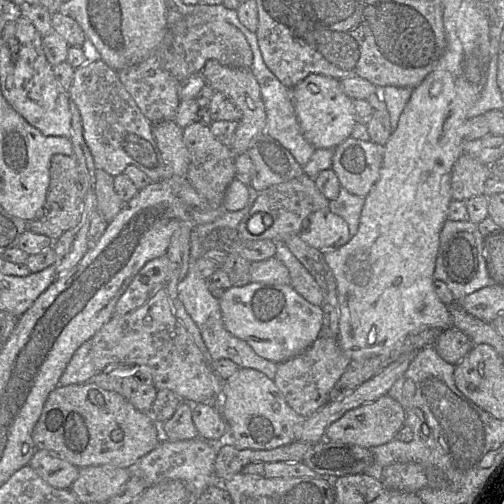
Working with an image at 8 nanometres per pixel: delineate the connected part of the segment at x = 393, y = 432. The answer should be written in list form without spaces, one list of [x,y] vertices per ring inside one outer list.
[[[388,394],[376,401],[347,411],[330,424],[325,432],[326,440],[358,445],[367,449],[380,446],[394,439],[404,426],[405,412],[399,402]]]

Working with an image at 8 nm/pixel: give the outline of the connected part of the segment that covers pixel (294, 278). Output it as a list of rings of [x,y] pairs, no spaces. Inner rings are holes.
[[[274,242],[276,246],[275,258],[280,260],[289,270],[291,286],[304,299],[316,306],[322,306],[323,294],[314,277],[291,253],[284,242]]]

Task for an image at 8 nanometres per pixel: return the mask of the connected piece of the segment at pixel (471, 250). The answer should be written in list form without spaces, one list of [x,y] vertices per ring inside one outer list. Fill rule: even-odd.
[[[468,231],[452,235],[444,245],[442,261],[452,281],[461,284],[471,281],[478,269],[475,235]]]

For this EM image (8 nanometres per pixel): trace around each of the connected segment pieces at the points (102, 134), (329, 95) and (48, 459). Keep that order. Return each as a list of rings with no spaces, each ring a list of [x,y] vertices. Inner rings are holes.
[[[103,60],[86,62],[75,69],[69,98],[77,106],[83,124],[83,137],[92,154],[96,169],[116,177],[133,165],[144,172],[152,182],[169,181],[173,192],[186,206],[189,221],[195,226],[217,219],[222,208],[213,208],[189,183],[165,165],[152,135],[153,124],[142,114],[137,104],[119,79],[118,72]]]
[[[310,74],[292,89],[293,105],[304,138],[315,149],[335,149],[350,137],[356,124],[352,99],[342,90],[340,80]]]
[[[37,450],[29,465],[48,484],[58,489],[70,489],[80,470],[75,465],[45,450]]]

